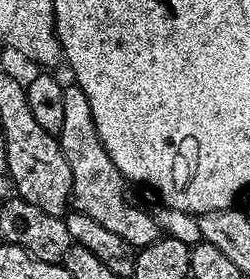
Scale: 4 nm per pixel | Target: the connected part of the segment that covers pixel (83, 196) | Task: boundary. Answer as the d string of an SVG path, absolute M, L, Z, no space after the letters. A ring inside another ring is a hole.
M76 86L65 88L63 94L63 130L59 137L61 149L67 158L67 166L71 166L71 182L73 195L71 204L74 209L87 218L95 218L107 230L119 234L135 250L151 246L151 242L160 240L163 233L155 218L148 211L136 208L125 193L127 181L121 175L115 162L111 162L111 154L103 146L99 134L95 130L95 118L91 114L91 102L87 102L87 94Z

